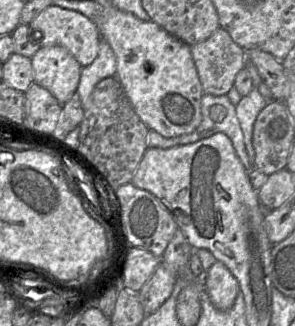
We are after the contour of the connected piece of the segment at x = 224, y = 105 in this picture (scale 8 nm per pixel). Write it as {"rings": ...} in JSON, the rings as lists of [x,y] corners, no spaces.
{"rings":[[[235,86],[230,89],[227,95],[213,96],[210,94],[203,94],[203,97],[201,99],[202,120],[199,126],[192,133],[173,138],[165,138],[156,131],[149,129],[147,134],[147,147],[168,149],[175,146],[195,143],[197,141],[206,139],[216,133],[224,133],[231,140],[236,155],[243,164],[247,173],[254,171],[257,168],[255,167],[255,165],[252,165],[249,160],[244,143],[243,132],[241,130],[240,123],[236,115],[236,106],[238,105],[241,98],[242,97],[236,90]]]}

